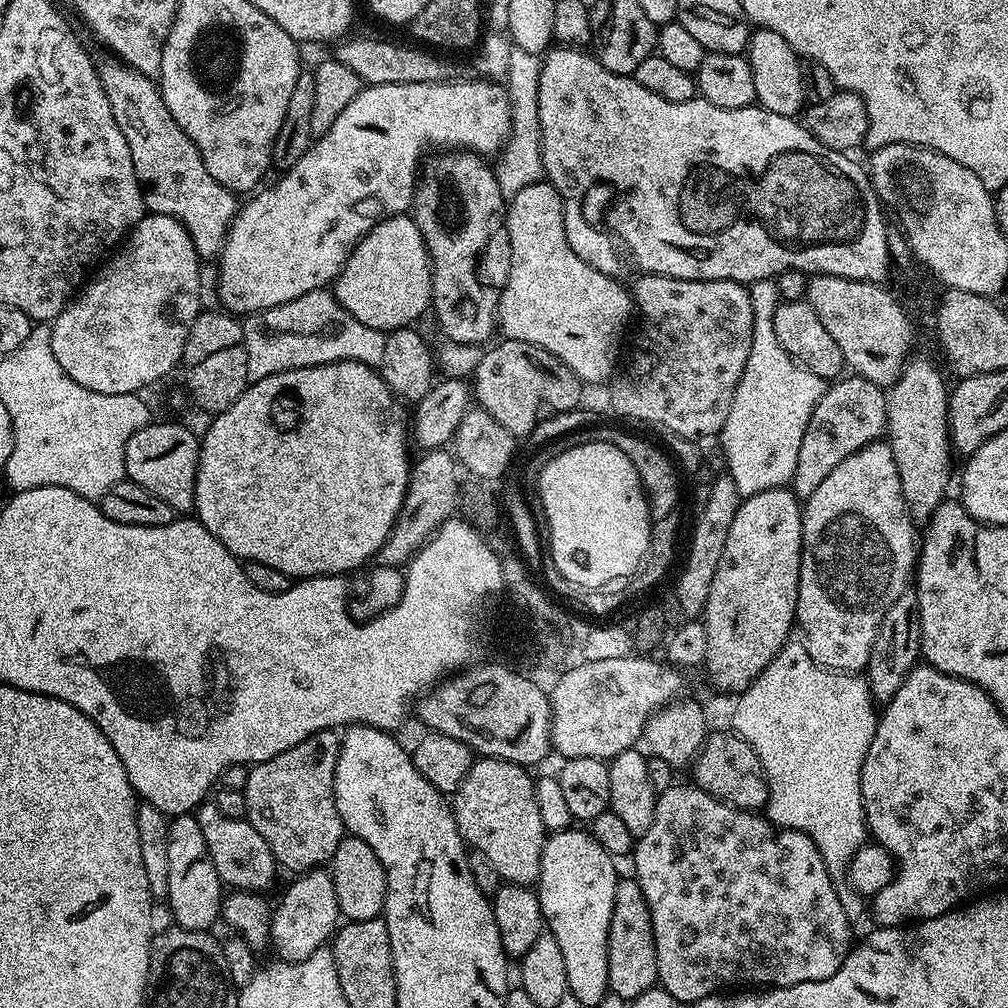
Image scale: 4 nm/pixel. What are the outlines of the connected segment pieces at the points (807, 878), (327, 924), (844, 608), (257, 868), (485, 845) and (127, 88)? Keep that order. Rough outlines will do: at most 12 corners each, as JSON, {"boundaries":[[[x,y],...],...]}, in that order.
{"boundaries":[[[673,783],[634,844],[689,1004],[854,947],[804,832]],[[331,871],[297,875],[275,901],[271,951],[285,964],[325,947],[341,919]],[[883,439],[803,501],[796,624],[860,674],[918,532]],[[201,804],[221,885],[267,893],[278,865],[247,818]],[[480,758],[454,793],[465,845],[535,885],[546,839],[525,765]],[[99,61],[149,213],[219,257],[237,193],[210,174],[157,81]]]}

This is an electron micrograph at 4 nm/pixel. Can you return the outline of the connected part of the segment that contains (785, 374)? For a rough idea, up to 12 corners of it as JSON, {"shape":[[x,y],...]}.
{"shape":[[775,279],[718,434],[741,498],[791,485],[826,381],[782,350]]}

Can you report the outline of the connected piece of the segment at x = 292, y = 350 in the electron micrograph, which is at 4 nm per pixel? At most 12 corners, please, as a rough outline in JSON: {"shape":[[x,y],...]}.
{"shape":[[331,291],[243,321],[249,381],[339,360],[379,366],[386,335]]}

